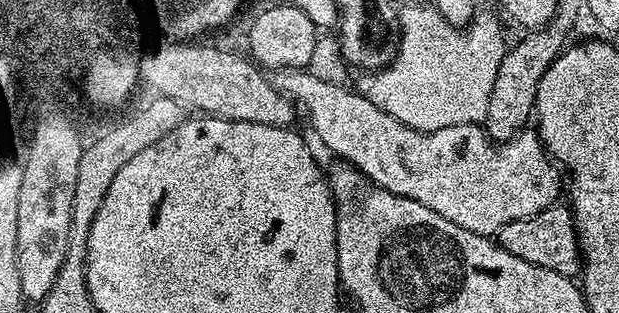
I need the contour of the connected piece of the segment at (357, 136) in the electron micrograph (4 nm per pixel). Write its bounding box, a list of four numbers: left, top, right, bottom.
[270,70,562,237]

